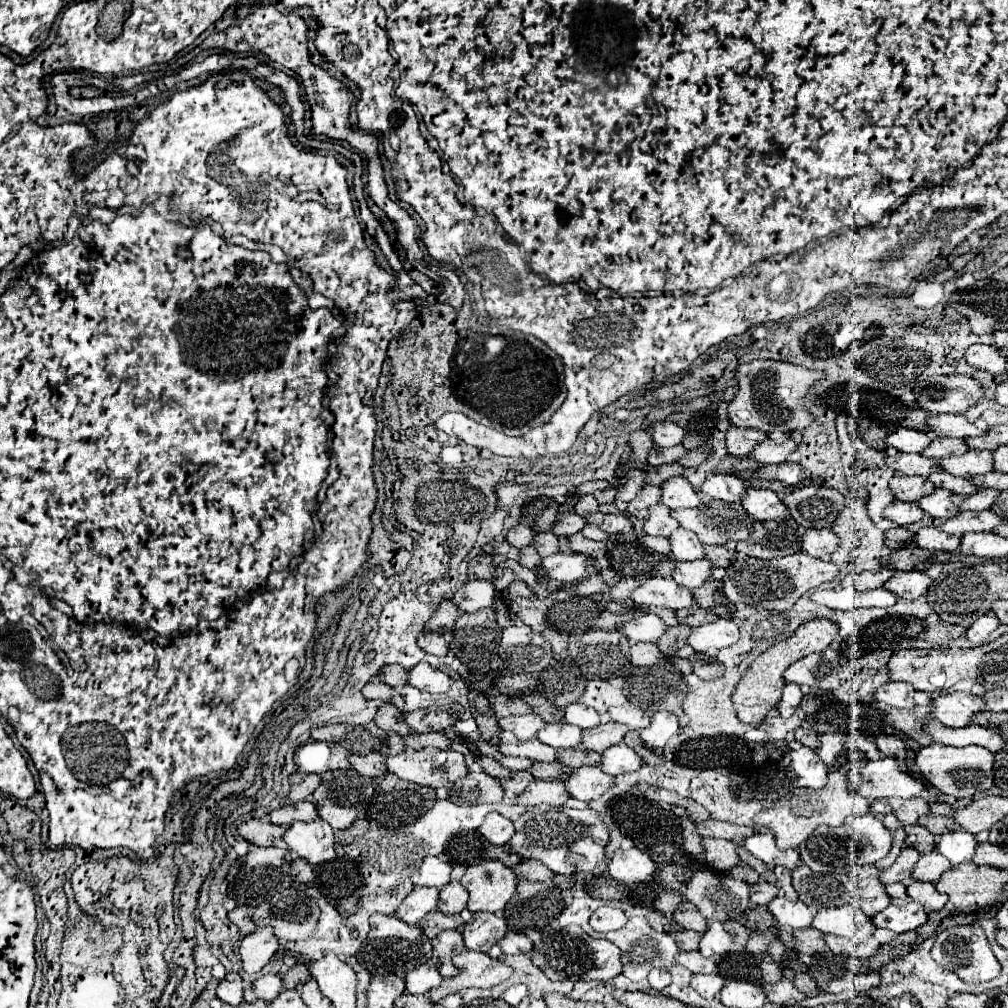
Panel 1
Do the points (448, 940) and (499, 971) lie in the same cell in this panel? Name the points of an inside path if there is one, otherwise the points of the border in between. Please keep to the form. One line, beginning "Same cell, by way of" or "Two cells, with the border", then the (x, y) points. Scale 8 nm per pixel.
Two cells, with the border (445, 980), (451, 979), (452, 977), (455, 977), (456, 975), (459, 975), (461, 973), (461, 969), (457, 965), (454, 965), (453, 958), (467, 950)

